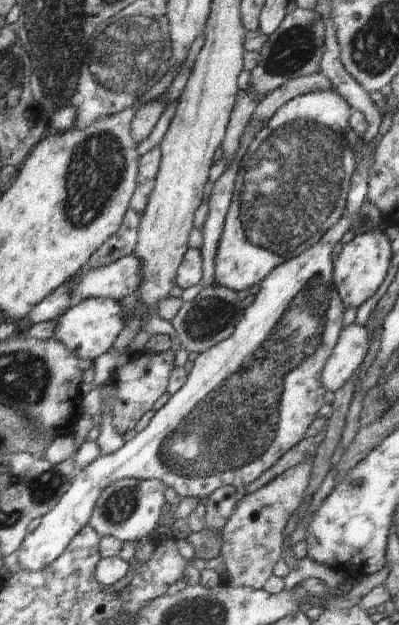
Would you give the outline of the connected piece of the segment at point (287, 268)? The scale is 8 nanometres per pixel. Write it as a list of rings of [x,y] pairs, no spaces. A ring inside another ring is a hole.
[[[364,142],[363,160],[356,163],[343,217],[314,246],[270,271],[259,284],[258,293],[244,309],[232,334],[197,356],[184,386],[156,411],[144,430],[121,449],[105,451],[76,472],[70,490],[41,518],[37,529],[24,537],[17,550],[20,569],[39,571],[54,562],[72,539],[89,524],[95,502],[102,491],[118,479],[156,479],[174,488],[181,500],[186,496],[201,498],[210,496],[219,486],[246,487],[303,440],[308,426],[319,416],[319,410],[325,405],[324,394],[327,390],[322,384],[321,372],[343,329],[345,306],[333,283],[333,261],[330,255],[334,245],[350,229],[353,216],[360,212],[367,199],[371,171],[367,160],[371,154],[371,144]]]

